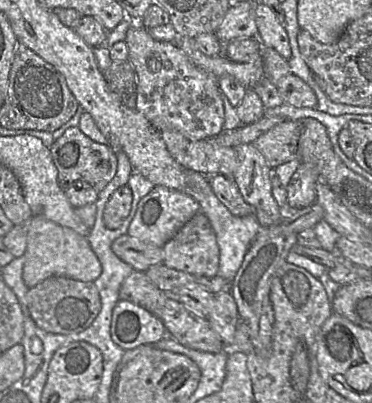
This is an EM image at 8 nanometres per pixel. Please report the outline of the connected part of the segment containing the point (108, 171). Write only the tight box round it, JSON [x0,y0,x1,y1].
[49,127,117,193]

